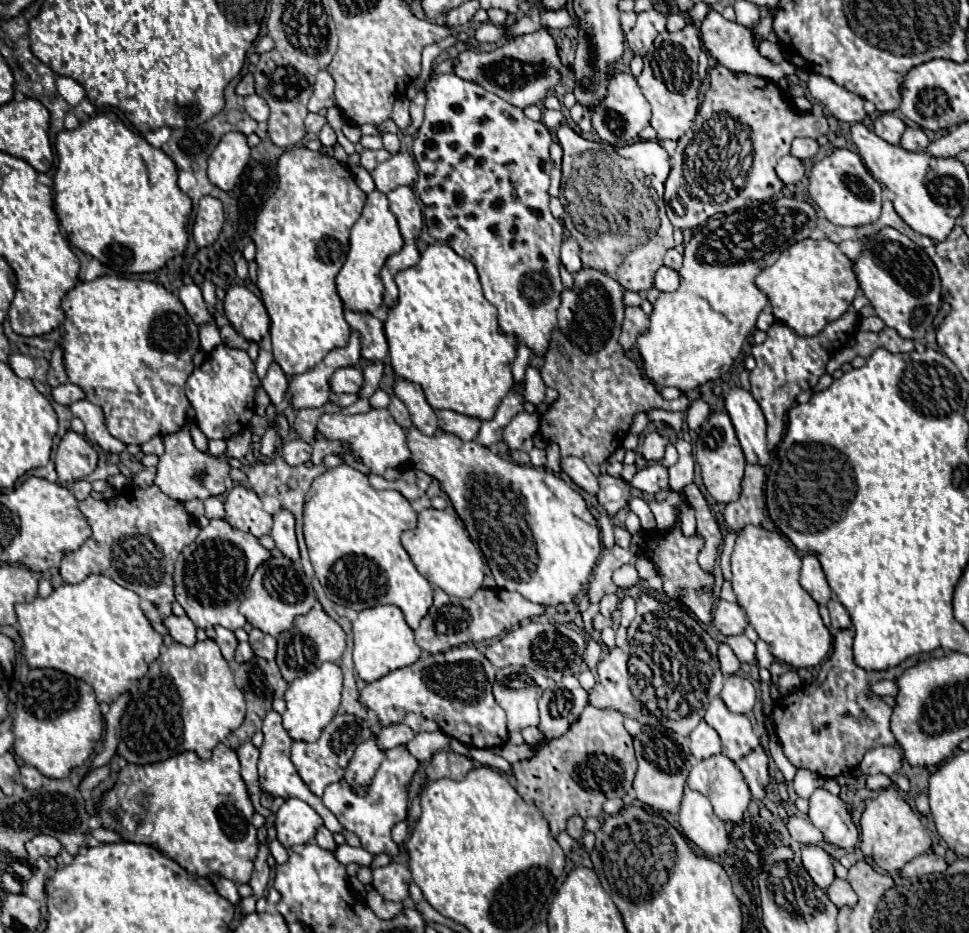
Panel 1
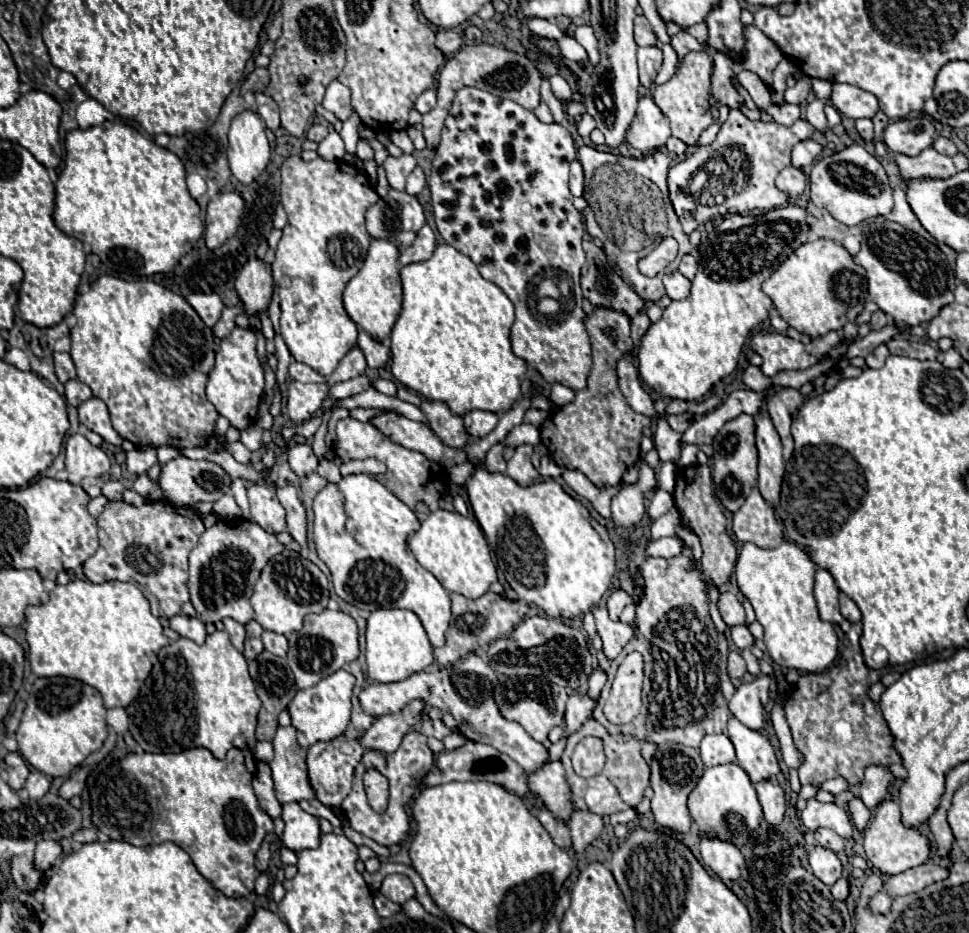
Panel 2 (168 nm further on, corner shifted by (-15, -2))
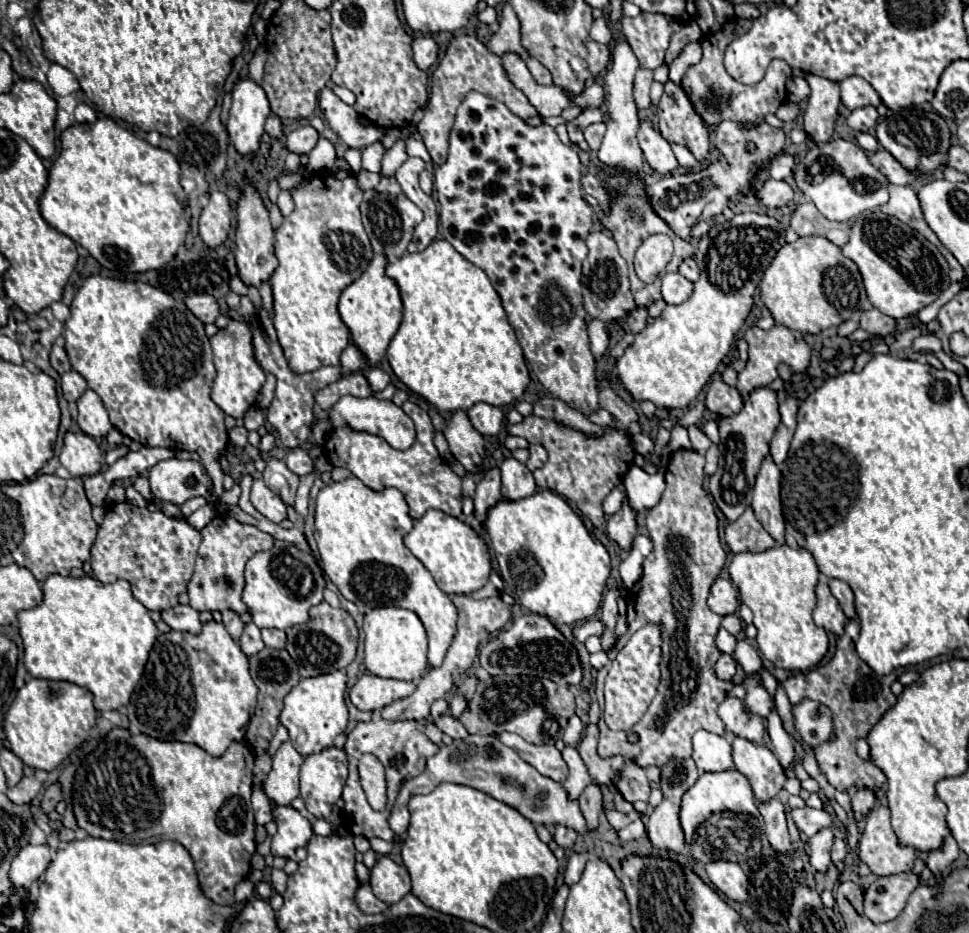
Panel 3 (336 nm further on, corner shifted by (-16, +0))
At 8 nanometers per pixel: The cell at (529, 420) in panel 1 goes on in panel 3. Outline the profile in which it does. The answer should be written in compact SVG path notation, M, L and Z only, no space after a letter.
M514 456L504 458L500 472L502 472L502 496L504 498L518 500L536 492L532 472L526 468L524 462L516 460Z

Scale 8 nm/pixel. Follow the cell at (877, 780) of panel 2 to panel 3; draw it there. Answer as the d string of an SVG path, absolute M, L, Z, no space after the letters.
M860 788L854 796L852 796L852 808L856 814L856 820L860 822L876 804L876 790L874 788Z

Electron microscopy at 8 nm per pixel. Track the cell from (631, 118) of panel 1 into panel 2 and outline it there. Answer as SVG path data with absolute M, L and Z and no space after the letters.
M643 96L639 100L637 116L627 132L627 142L633 148L649 154L661 150L669 136L671 136L671 128L667 124L667 118L659 112L657 104L649 96Z

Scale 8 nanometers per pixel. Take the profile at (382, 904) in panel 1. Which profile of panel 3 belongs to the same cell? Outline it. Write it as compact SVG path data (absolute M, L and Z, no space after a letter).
M360 884L358 892L356 892L356 904L366 914L380 914L380 912L384 912L388 908L388 904L384 904L380 898L376 898L372 894L368 884Z

